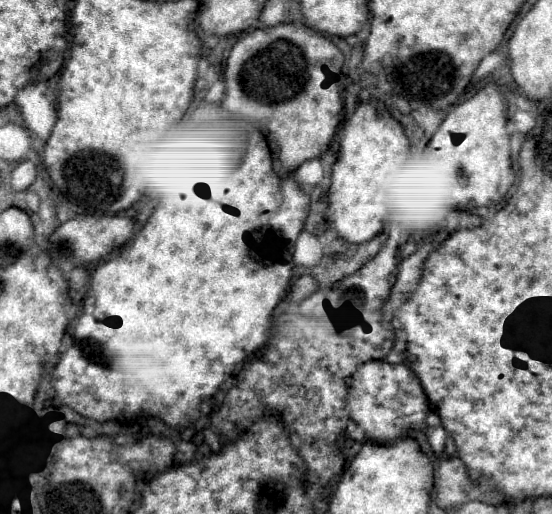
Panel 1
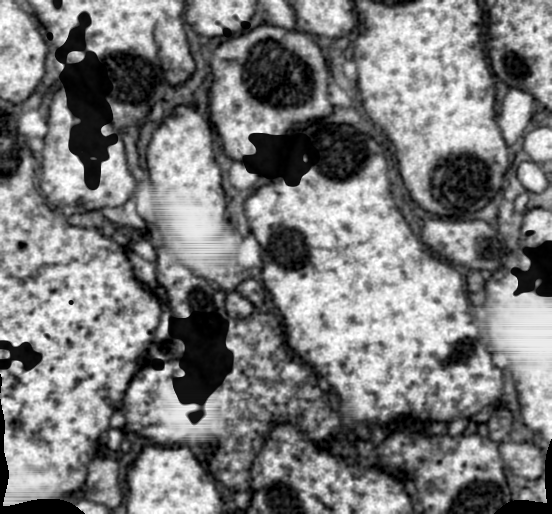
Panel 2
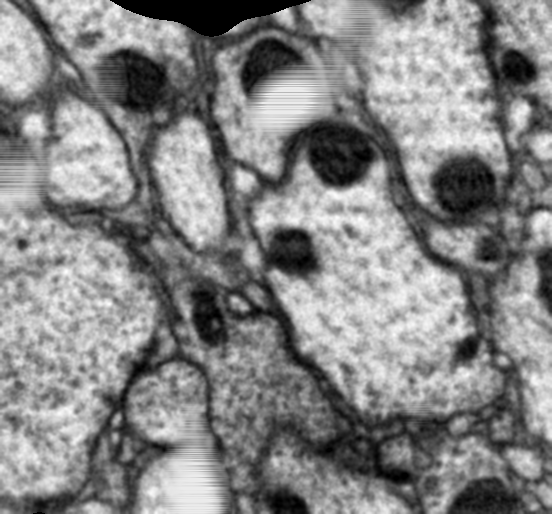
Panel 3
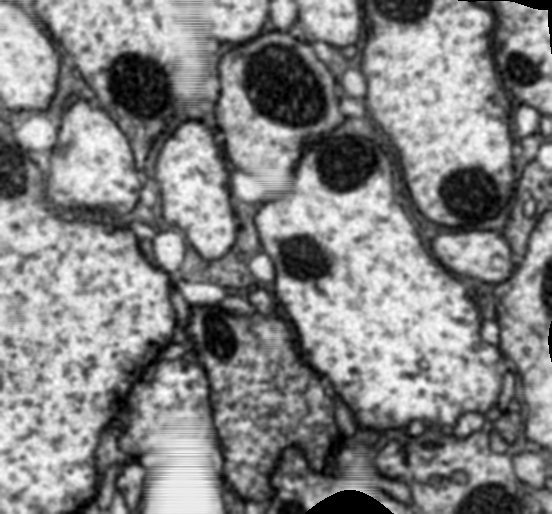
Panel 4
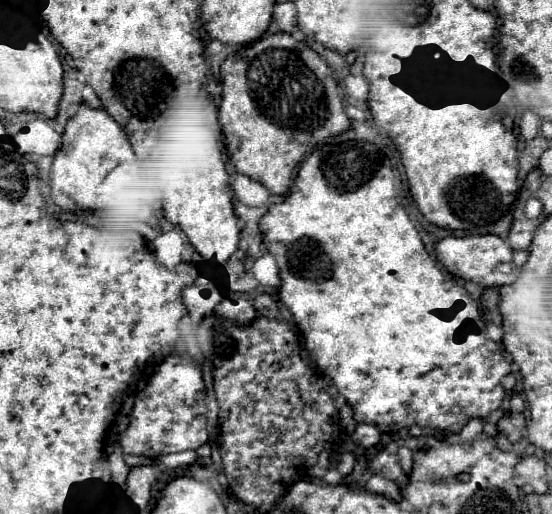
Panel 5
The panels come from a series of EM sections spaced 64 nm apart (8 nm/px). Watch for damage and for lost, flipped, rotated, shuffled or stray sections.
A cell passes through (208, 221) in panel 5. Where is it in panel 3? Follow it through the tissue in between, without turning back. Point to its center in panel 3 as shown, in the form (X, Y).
(190, 180)

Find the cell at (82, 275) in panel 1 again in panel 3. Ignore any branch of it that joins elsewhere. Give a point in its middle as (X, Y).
(479, 287)

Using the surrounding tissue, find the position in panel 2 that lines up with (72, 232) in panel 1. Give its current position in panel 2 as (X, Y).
(479, 232)

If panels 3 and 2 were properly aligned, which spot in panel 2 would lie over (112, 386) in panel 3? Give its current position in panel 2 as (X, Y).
(112, 386)

